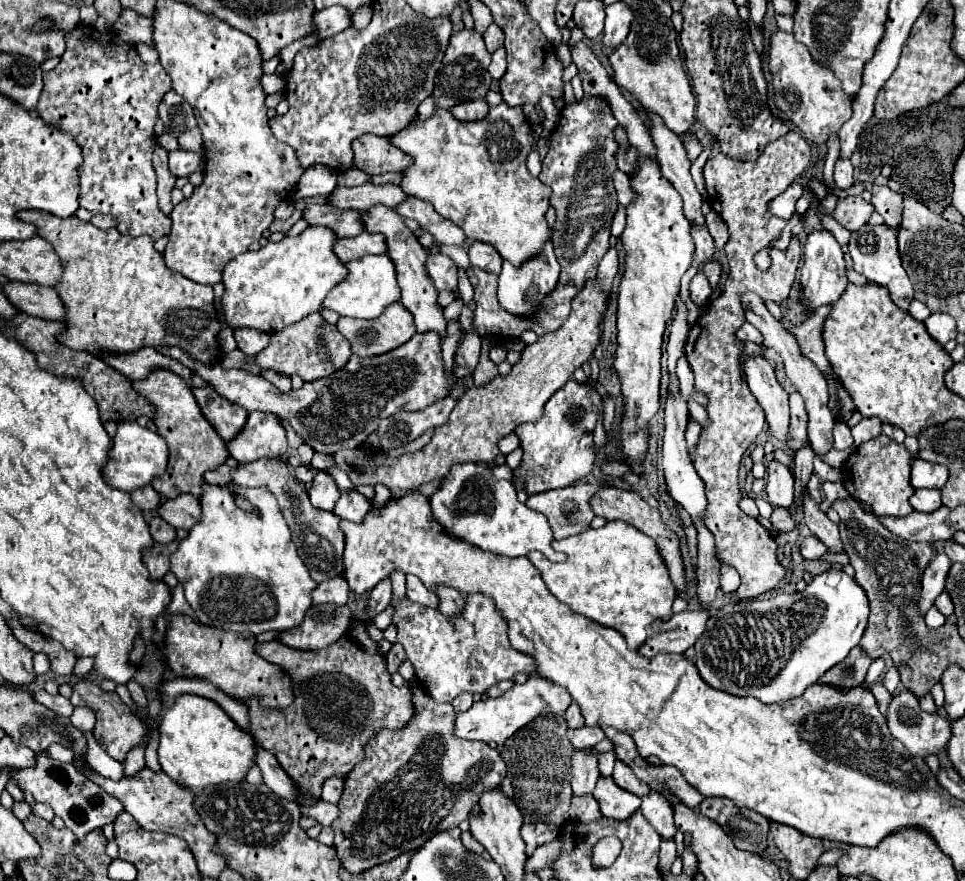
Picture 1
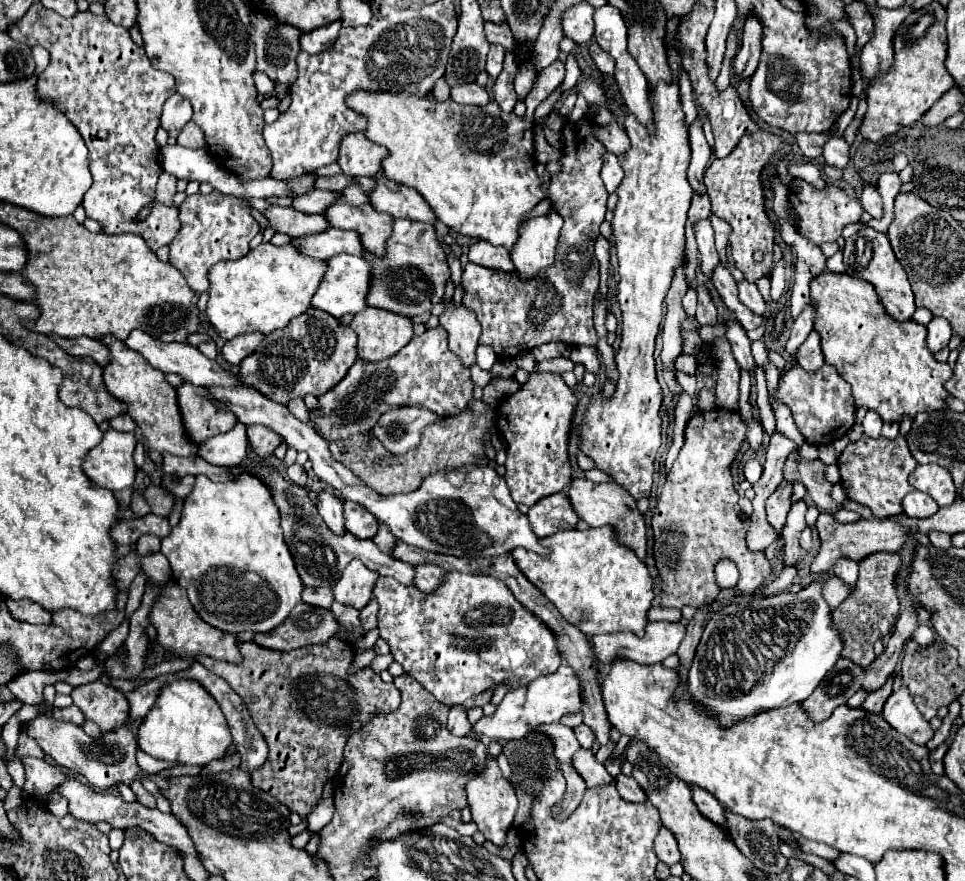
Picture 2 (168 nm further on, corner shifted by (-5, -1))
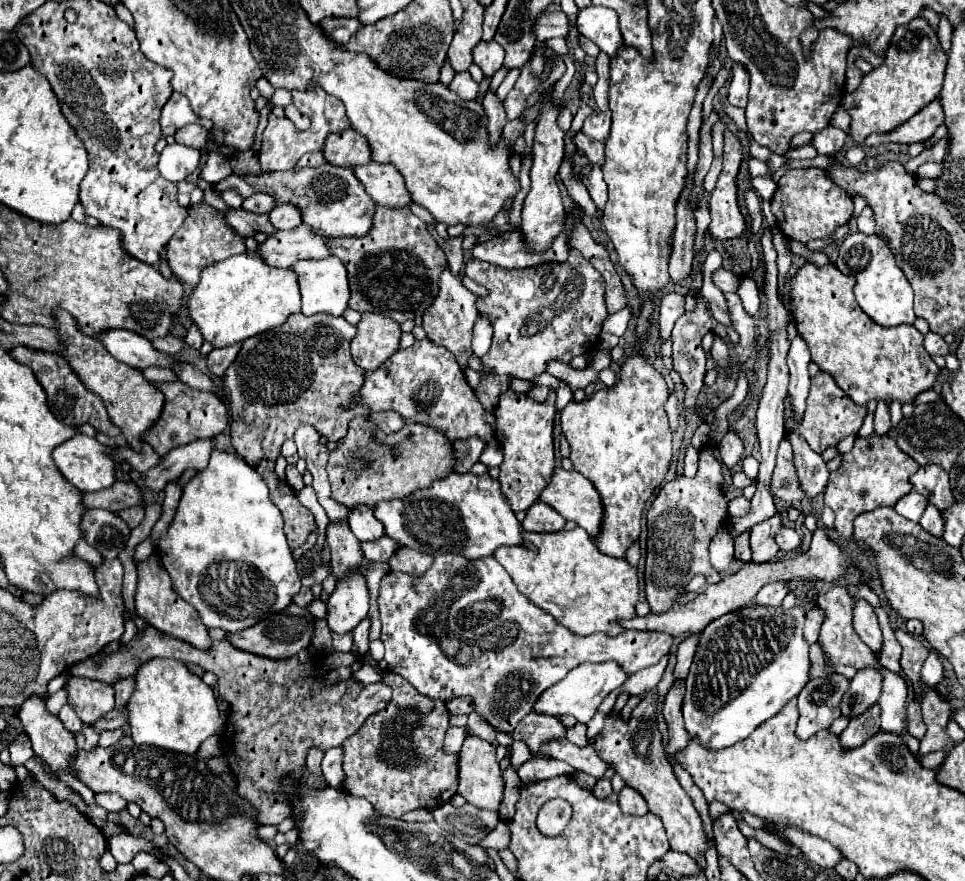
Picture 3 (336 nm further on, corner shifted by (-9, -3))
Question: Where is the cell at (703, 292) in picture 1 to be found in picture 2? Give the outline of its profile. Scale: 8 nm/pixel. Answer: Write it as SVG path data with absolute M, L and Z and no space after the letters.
M690 288L684 298L682 298L682 306L691 320L696 319L696 302L698 302L698 294L696 294L694 288Z

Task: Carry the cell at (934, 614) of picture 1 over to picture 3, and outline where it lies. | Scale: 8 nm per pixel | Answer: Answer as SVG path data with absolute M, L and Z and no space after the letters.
M932 650L920 670L920 682L926 688L936 690L936 686L942 682L942 662L938 658L938 654Z

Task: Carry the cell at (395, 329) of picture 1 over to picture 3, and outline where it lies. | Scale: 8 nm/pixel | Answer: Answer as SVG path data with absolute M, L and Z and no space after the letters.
M364 312L356 328L358 334L350 344L350 352L354 362L366 372L388 360L396 352L402 336L398 322L372 312Z

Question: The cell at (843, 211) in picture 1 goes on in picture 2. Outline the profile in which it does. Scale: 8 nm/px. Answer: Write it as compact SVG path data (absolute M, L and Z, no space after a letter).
M794 180L790 186L790 202L792 208L798 216L798 232L812 240L814 244L826 244L826 242L836 242L842 236L842 228L850 222L858 222L862 216L862 204L854 198L850 198L842 188L838 186L828 186L824 190L816 190L804 180Z

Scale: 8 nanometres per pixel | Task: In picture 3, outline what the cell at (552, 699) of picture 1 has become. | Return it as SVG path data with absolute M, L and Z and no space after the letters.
M614 660L602 662L602 664L580 664L576 668L572 668L566 678L562 678L560 682L556 682L552 688L548 688L536 702L534 710L542 712L542 714L552 714L552 716L560 716L560 714L570 714L574 716L578 722L588 722L592 720L592 716L596 714L598 706L602 704L602 700L616 688L620 688L624 682L628 680L626 672L622 672L622 668L618 664L614 664Z

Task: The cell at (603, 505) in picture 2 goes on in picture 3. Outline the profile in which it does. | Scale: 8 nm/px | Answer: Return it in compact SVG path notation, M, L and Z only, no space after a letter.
M556 466L550 486L542 490L538 500L550 504L566 520L576 522L590 536L598 536L602 524L600 496L590 480L576 470L564 470L562 466Z

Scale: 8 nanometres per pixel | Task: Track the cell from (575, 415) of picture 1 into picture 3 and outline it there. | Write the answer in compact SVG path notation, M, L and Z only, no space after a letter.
M504 390L496 414L496 438L500 434L500 444L504 450L504 462L500 464L500 488L514 512L528 510L546 488L554 470L554 440L552 440L552 422L556 392L550 392L546 402L532 402L528 394L514 390Z

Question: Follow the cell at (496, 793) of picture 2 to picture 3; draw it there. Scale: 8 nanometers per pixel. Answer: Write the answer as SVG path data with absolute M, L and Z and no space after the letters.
M466 732L466 740L458 752L458 794L462 794L470 804L478 808L498 810L502 802L502 792L504 780L496 762L496 748L490 742Z

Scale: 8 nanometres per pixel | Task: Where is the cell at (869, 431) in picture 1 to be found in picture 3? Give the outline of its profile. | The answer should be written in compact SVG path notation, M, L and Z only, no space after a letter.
M878 402L876 416L874 416L874 428L876 428L878 436L884 436L890 430L890 410L888 410L888 404Z

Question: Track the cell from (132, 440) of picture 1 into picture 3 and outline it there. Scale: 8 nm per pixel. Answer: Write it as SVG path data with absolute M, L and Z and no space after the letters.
M84 434L72 436L54 448L54 464L58 472L62 472L62 476L80 492L110 488L116 480L116 464L108 456L108 446Z

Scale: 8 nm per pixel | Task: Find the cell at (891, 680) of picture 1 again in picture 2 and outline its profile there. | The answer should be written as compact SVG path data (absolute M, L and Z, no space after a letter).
M890 676L890 678L886 680L886 686L874 690L874 692L866 698L866 702L862 704L862 708L866 708L868 712L876 712L876 714L878 714L878 712L882 710L884 702L886 702L886 698L892 694L892 684L894 684L894 676Z

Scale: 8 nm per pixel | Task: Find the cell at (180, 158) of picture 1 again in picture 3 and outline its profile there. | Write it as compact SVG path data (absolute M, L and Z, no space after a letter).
M174 142L162 150L158 160L158 170L166 180L180 182L190 172L196 170L198 160L200 160L200 150Z

